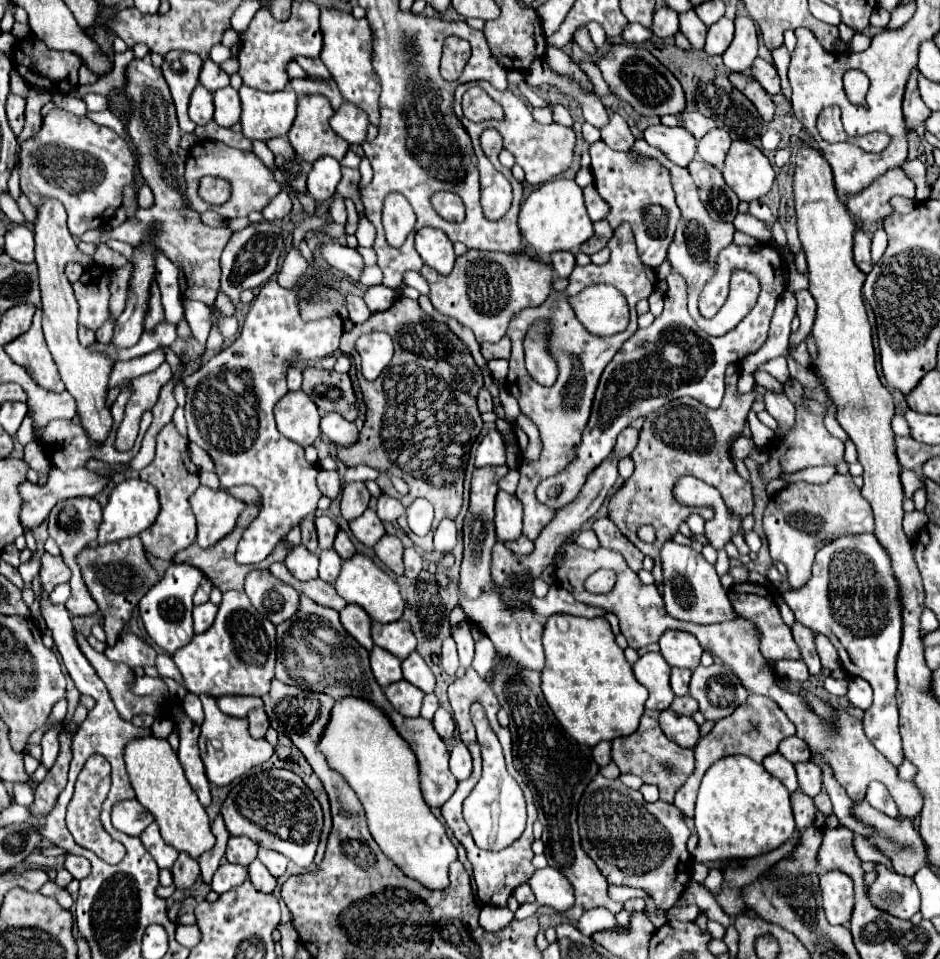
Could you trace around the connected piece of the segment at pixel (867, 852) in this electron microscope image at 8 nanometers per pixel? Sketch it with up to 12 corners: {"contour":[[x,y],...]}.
{"contour":[[854,833],[854,849],[862,862],[880,862],[894,872],[890,860]]}

